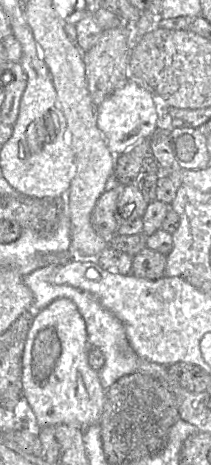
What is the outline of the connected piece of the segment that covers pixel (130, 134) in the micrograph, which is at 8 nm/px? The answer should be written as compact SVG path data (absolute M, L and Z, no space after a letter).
M128 79L122 87L109 95L96 110L97 126L115 155L120 155L143 139L150 138L162 121L162 104L156 94L150 94L132 79Z

